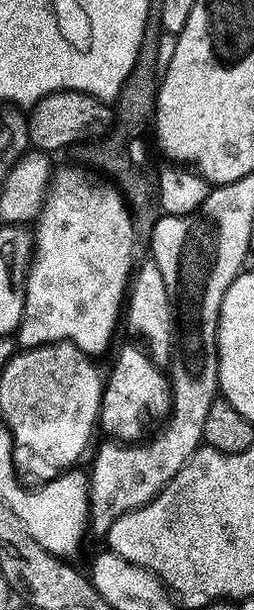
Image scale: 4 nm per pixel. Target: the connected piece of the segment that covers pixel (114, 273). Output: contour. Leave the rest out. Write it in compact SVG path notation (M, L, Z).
M67 167L53 171L48 195L34 220L34 251L30 256L28 281L24 283L24 320L18 337L24 346L68 340L83 352L97 354L111 342L116 319L119 316L121 319L126 289L134 272L133 249L138 241L129 205L120 188L87 167Z

